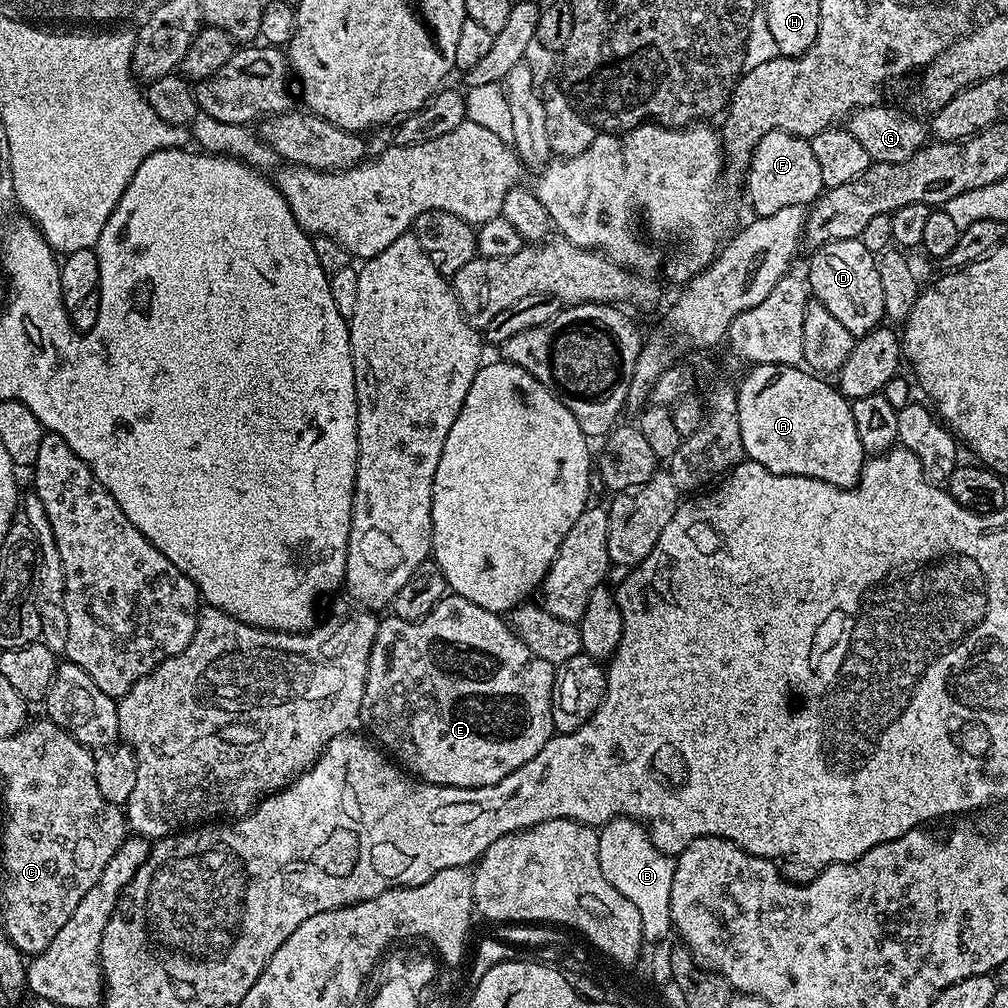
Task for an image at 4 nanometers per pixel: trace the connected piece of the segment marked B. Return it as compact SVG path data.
M617 816L615 820L599 829L598 862L602 866L602 874L606 874L606 882L622 894L622 898L630 898L634 906L638 906L638 914L642 914L642 934L649 945L664 940L673 931L670 914L670 884L674 878L676 861L665 852L660 852L648 834L648 829L639 820L627 816Z

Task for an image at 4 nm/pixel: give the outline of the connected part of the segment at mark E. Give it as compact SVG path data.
M446 594L437 602L434 610L430 610L430 614L426 614L421 620L403 620L391 614L385 616L385 620L381 619L376 625L359 719L362 724L364 720L365 726L368 727L367 735L413 777L419 778L425 784L441 784L455 788L490 786L494 782L502 782L506 774L514 774L518 766L526 766L526 762L530 762L534 754L538 754L538 750L542 750L542 746L546 746L546 742L552 739L552 691L556 685L556 668L546 662L546 658L538 658L538 654L534 654L534 650L530 650L530 646L526 646L526 642L516 636L511 624L501 613L482 610L482 606L474 606L474 602L466 598Z

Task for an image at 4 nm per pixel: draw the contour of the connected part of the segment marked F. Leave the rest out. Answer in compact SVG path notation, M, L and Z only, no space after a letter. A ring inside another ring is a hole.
M768 132L756 143L746 169L748 200L756 216L774 214L786 206L811 205L825 191L822 170L814 159L811 143L789 132Z

